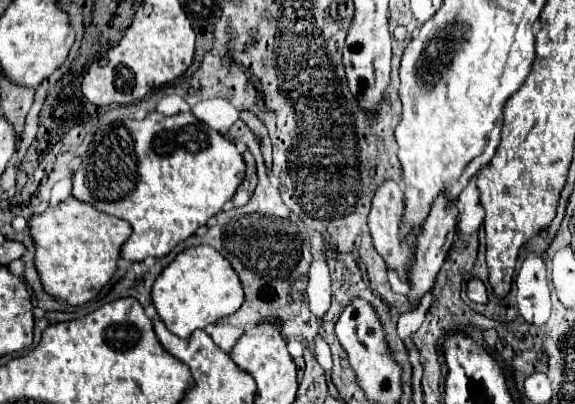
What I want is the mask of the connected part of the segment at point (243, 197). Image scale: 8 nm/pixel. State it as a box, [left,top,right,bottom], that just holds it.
[231,152,257,208]

